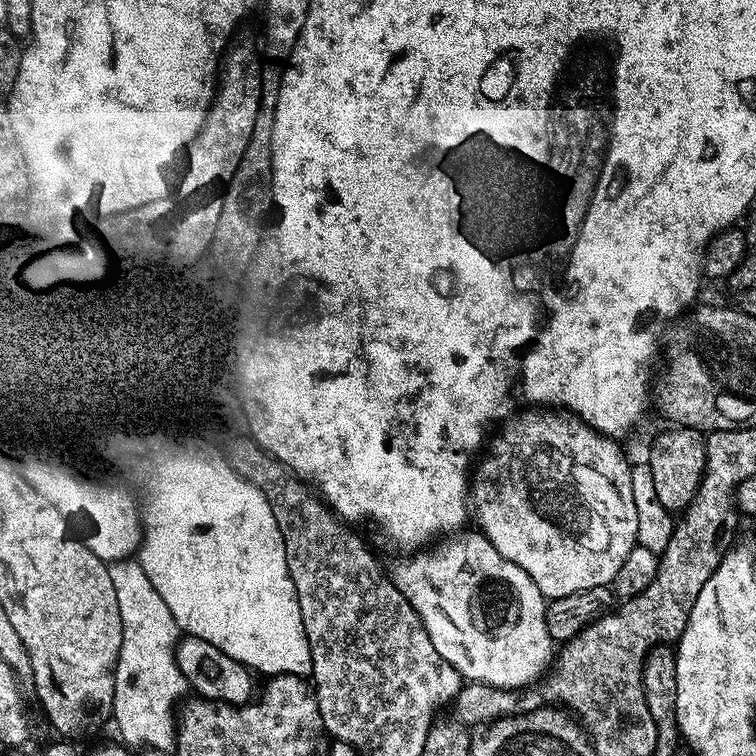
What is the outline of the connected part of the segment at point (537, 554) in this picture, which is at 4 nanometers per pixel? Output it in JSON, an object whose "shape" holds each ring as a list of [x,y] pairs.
{"shape":[[[548,410],[532,411],[536,412],[528,412],[525,416],[510,421],[508,428],[501,430],[500,436],[494,437],[493,435],[487,441],[482,455],[475,461],[474,471],[470,476],[470,508],[474,513],[474,520],[480,523],[477,524],[479,531],[483,532],[484,537],[492,543],[494,550],[498,550],[502,558],[510,558],[514,566],[522,566],[522,570],[530,574],[534,586],[538,586],[540,593],[549,601],[562,598],[564,595],[572,595],[578,591],[590,590],[591,587],[609,586],[620,571],[622,562],[626,561],[626,556],[638,544],[638,513],[635,509],[634,493],[631,490],[633,465],[624,457],[623,450],[616,445],[619,443],[613,437],[597,432],[595,428],[585,424],[575,415],[564,414],[564,417],[560,417],[551,416],[548,413],[551,411]]]}

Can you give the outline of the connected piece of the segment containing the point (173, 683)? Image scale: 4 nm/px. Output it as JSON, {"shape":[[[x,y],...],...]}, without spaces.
{"shape":[[[137,559],[111,561],[108,568],[122,623],[122,643],[114,670],[113,725],[116,724],[121,736],[119,739],[127,747],[142,746],[141,748],[171,751],[175,747],[176,740],[174,704],[189,689],[185,676],[178,669],[175,653],[182,634],[181,630],[174,621],[174,616],[170,614],[169,606],[159,597],[158,590],[151,585],[150,578],[147,578],[146,572],[142,570]]]}

